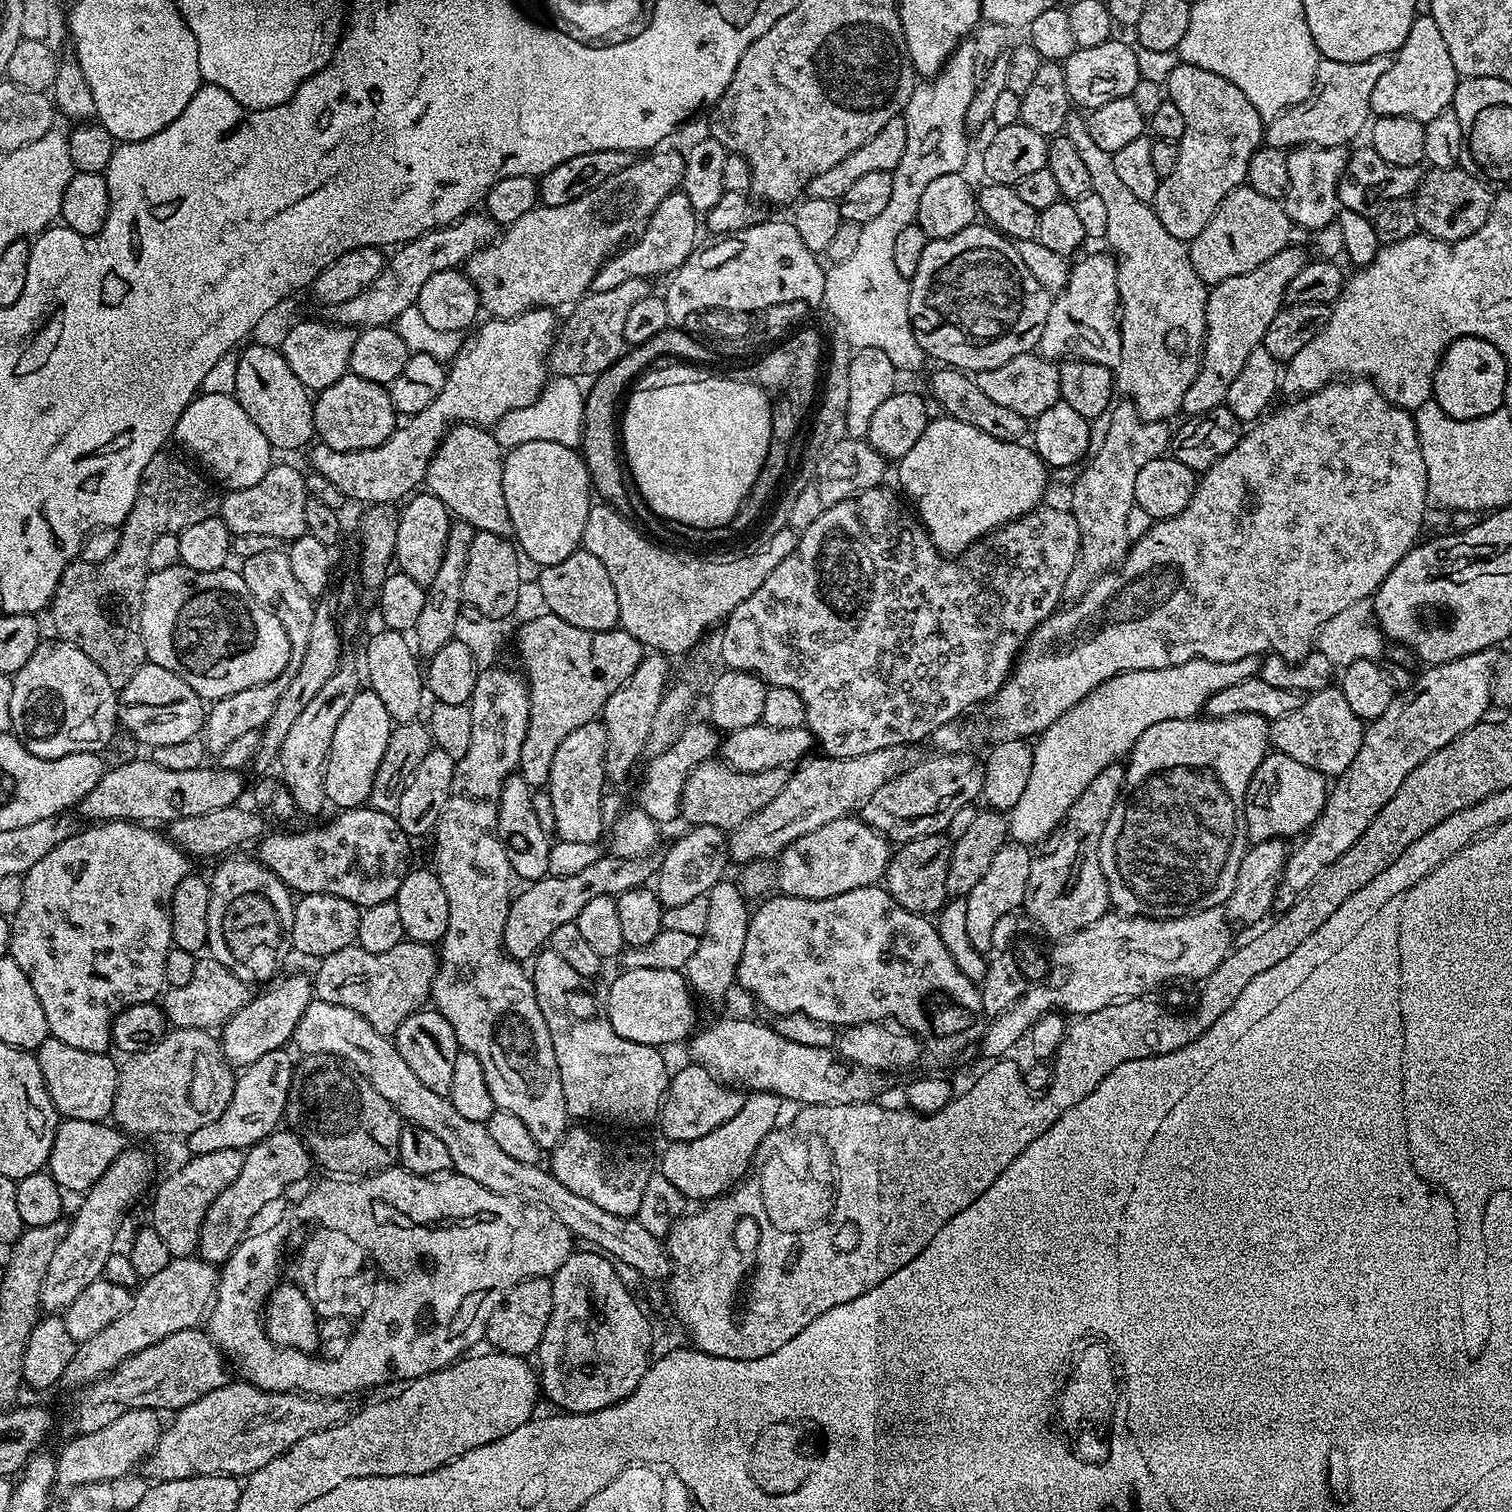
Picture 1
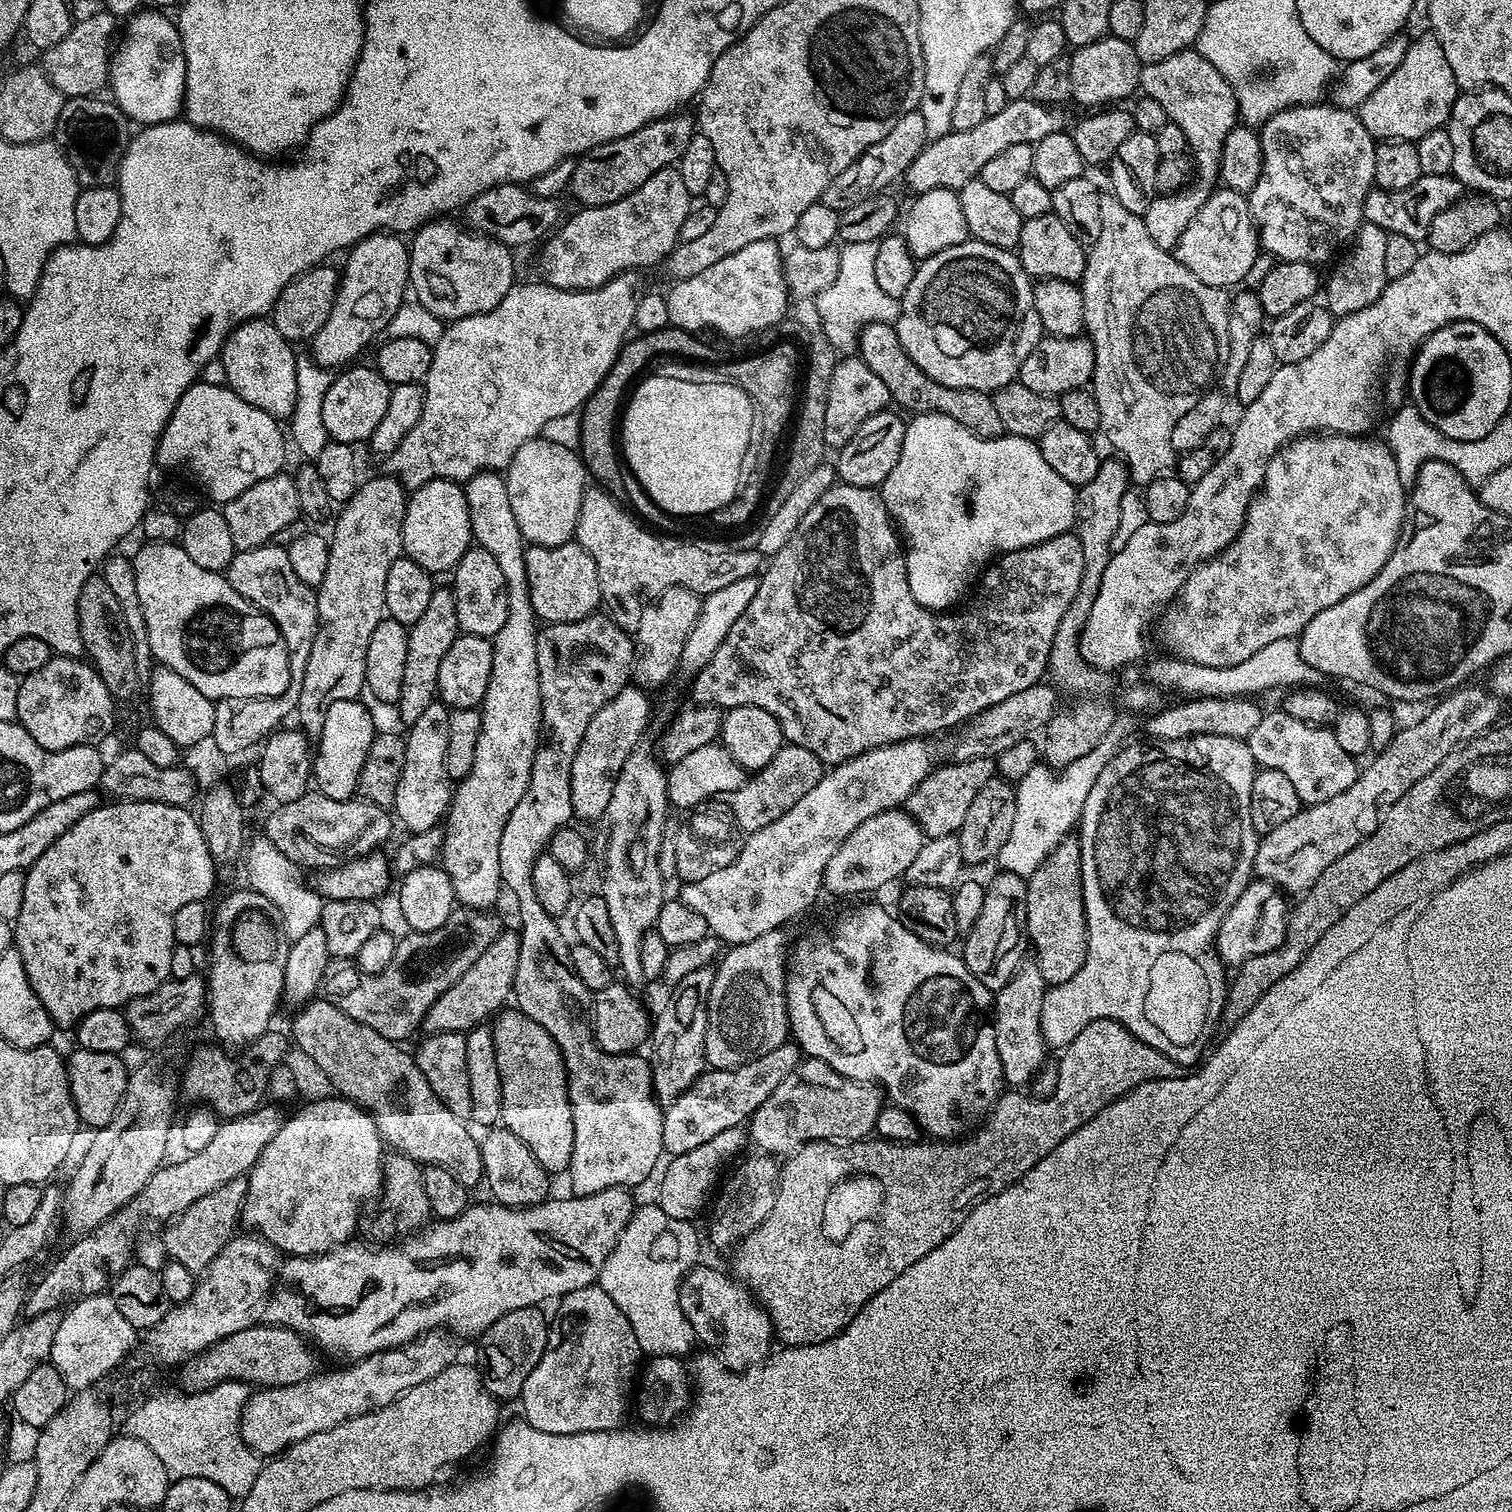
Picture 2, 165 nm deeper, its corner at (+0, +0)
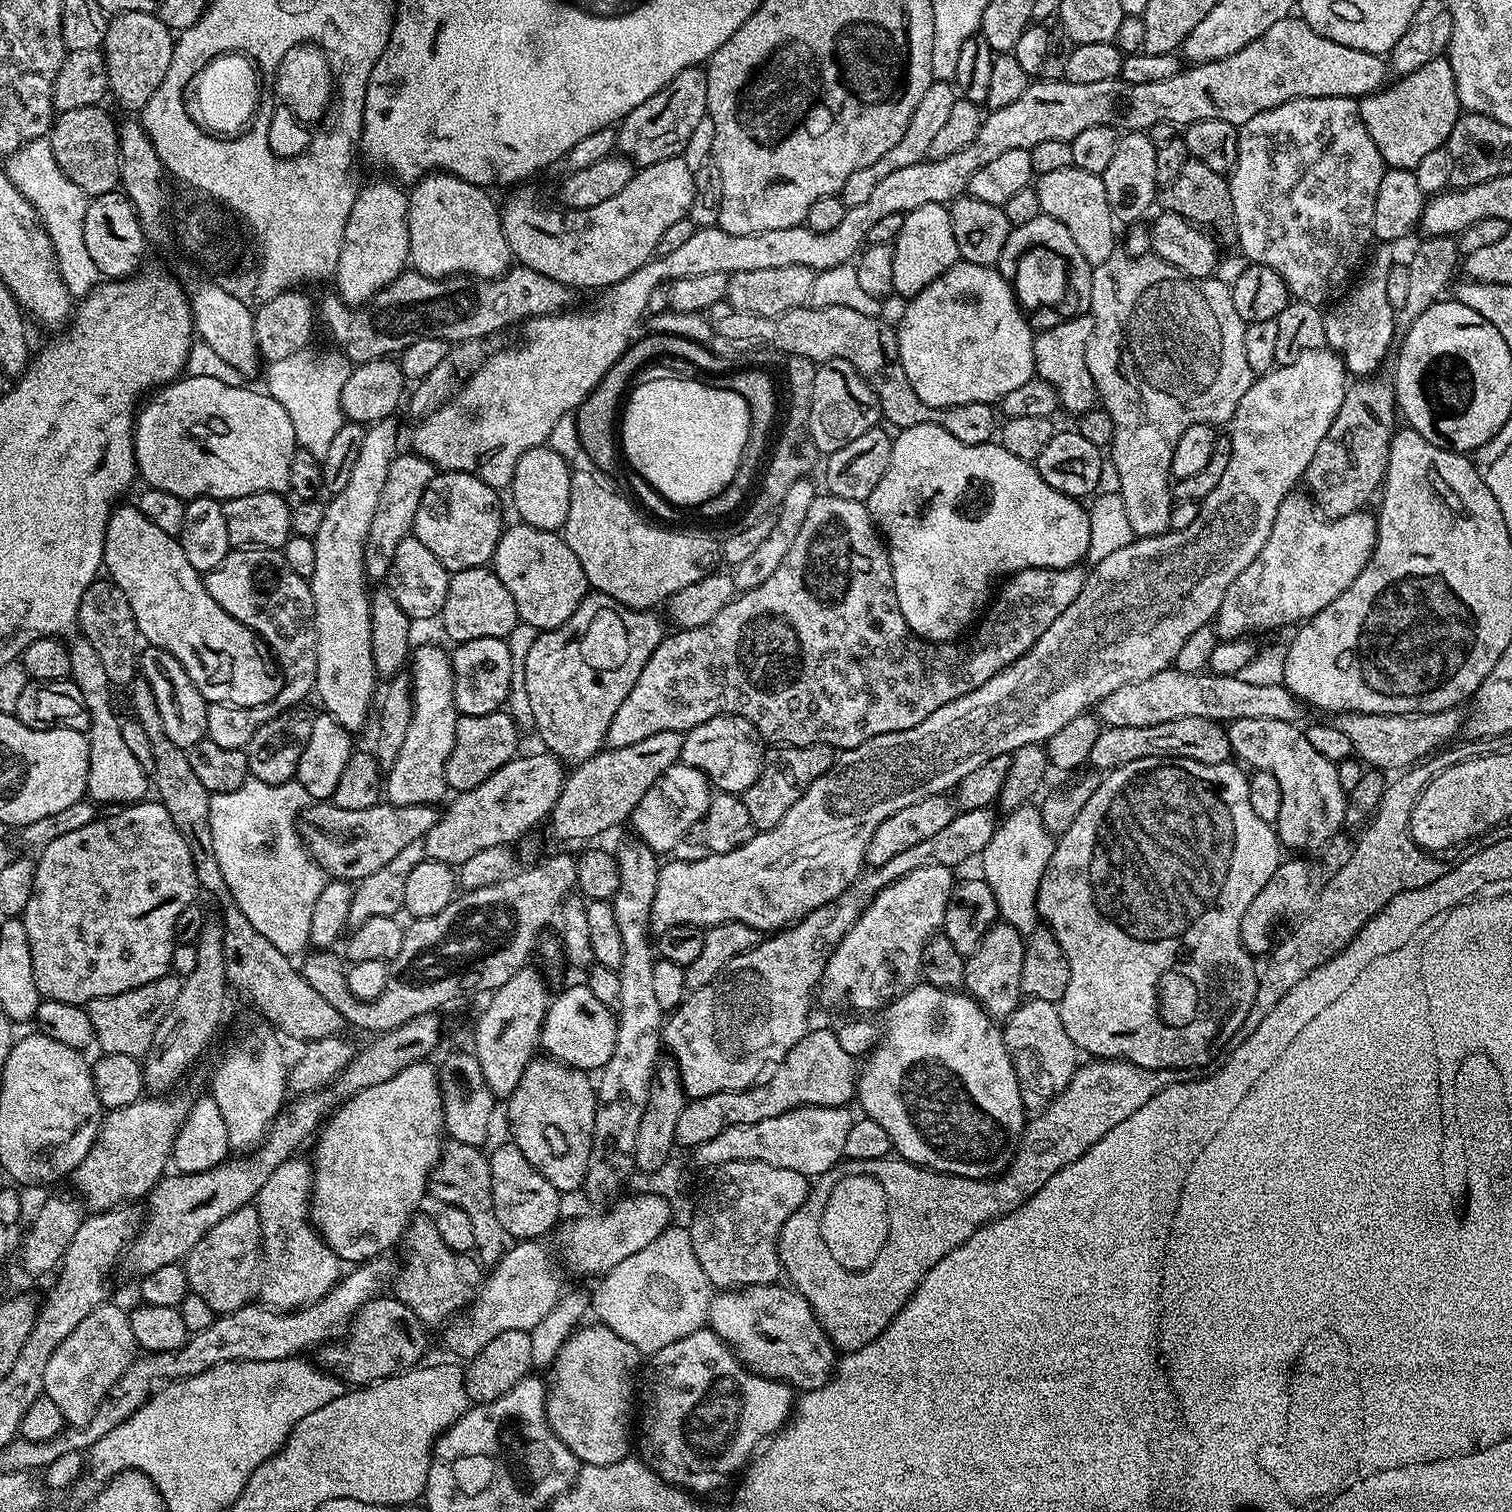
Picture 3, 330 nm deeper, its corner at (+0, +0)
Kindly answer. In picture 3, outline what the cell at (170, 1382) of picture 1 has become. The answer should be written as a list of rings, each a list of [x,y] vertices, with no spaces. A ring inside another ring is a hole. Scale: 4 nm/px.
[[[380,1294],[362,1305],[343,1338],[337,1339],[335,1342],[325,1343],[319,1349],[320,1360],[318,1359],[318,1364],[325,1372],[339,1376],[345,1385],[374,1384],[377,1380],[398,1376],[400,1373],[408,1371],[409,1368],[417,1367],[425,1359],[423,1356],[424,1351],[428,1348],[428,1336],[424,1332],[427,1332],[426,1326],[416,1317],[414,1310],[407,1308],[401,1300],[395,1298],[387,1300],[383,1294]]]

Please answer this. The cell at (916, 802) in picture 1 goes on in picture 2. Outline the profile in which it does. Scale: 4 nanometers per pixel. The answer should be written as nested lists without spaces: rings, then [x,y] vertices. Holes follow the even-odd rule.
[[[990,756],[973,760],[956,760],[952,764],[941,763],[908,795],[906,810],[918,822],[925,837],[955,836],[962,822],[966,822],[966,810],[970,810],[978,790],[997,775],[997,761]]]

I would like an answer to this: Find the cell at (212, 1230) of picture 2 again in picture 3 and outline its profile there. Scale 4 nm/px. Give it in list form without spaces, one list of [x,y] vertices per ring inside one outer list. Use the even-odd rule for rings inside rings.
[[[252,1204],[226,1214],[218,1226],[194,1245],[182,1261],[182,1267],[191,1292],[203,1298],[206,1306],[217,1314],[233,1312],[249,1303],[248,1283],[258,1272],[258,1257],[261,1255],[260,1219],[258,1210]]]

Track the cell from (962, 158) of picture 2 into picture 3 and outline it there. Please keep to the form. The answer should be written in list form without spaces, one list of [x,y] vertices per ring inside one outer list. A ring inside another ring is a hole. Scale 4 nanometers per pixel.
[[[1293,14],[1282,18],[1282,22],[1274,22],[1274,26],[1266,30],[1266,34],[1254,38],[1250,46],[1242,46],[1238,54],[1230,54],[1226,58],[1205,64],[1192,64],[1176,75],[1162,78],[1158,82],[1135,84],[1117,78],[1106,82],[1079,84],[1065,79],[1037,79],[1029,83],[1026,94],[1022,94],[1018,102],[1013,102],[1011,106],[1002,106],[1002,110],[988,112],[982,130],[978,130],[978,138],[974,138],[970,146],[958,150],[958,154],[950,154],[950,158],[941,160],[925,158],[914,166],[894,170],[894,174],[889,174],[886,178],[882,178],[882,182],[878,182],[874,194],[870,194],[870,198],[866,198],[862,206],[848,209],[846,218],[842,218],[842,226],[838,226],[835,230],[815,232],[807,226],[797,226],[786,230],[766,230],[749,236],[735,236],[726,234],[719,226],[697,228],[683,246],[678,246],[678,250],[670,250],[670,254],[649,260],[638,270],[634,270],[634,274],[603,289],[599,293],[600,300],[604,303],[601,308],[578,309],[577,307],[575,310],[556,312],[553,316],[534,316],[525,319],[522,327],[528,337],[521,342],[520,348],[504,348],[493,356],[491,353],[484,363],[457,387],[445,404],[423,417],[417,423],[420,425],[412,432],[411,451],[429,460],[440,472],[474,474],[482,478],[482,482],[486,482],[491,488],[507,489],[514,478],[514,466],[518,466],[518,458],[522,458],[524,452],[547,445],[550,430],[554,430],[554,422],[558,422],[562,414],[575,413],[579,404],[590,394],[590,390],[598,386],[606,370],[610,370],[610,366],[614,366],[614,362],[618,362],[620,355],[628,349],[628,345],[637,335],[636,327],[639,324],[641,327],[648,312],[650,294],[654,291],[654,286],[698,274],[715,272],[731,274],[738,271],[766,270],[768,267],[799,264],[810,267],[817,273],[825,272],[827,268],[839,264],[849,263],[865,247],[870,229],[881,218],[887,218],[889,214],[918,210],[918,206],[927,204],[947,205],[957,196],[965,195],[970,178],[974,178],[974,174],[982,170],[986,162],[1006,154],[1006,150],[1023,148],[1031,150],[1034,146],[1038,146],[1038,142],[1051,140],[1070,142],[1090,126],[1110,126],[1121,133],[1143,132],[1154,126],[1154,122],[1187,126],[1203,120],[1221,120],[1239,126],[1250,122],[1254,114],[1262,114],[1274,106],[1282,106],[1291,100],[1368,96],[1385,87],[1389,76],[1390,68],[1384,56],[1375,56],[1366,50],[1354,50],[1350,46],[1330,42],[1330,38],[1322,38],[1322,34],[1318,34],[1299,15]]]

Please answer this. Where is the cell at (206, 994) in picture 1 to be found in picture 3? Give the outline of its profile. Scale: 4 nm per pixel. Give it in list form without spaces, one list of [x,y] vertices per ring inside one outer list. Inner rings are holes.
[[[169,974],[154,982],[146,982],[146,986],[89,1002],[86,1007],[90,1026],[94,1026],[95,1047],[100,1047],[99,1051],[104,1054],[126,1054],[143,1058],[154,1042],[158,1026],[162,1026],[162,1018],[170,1014],[170,1006],[174,1006],[174,998],[178,998],[181,983],[181,977]]]

